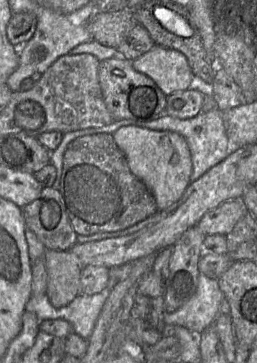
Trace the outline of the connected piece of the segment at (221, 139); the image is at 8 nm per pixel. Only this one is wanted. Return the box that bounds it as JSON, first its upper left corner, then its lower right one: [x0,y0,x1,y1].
[49,107,231,190]

